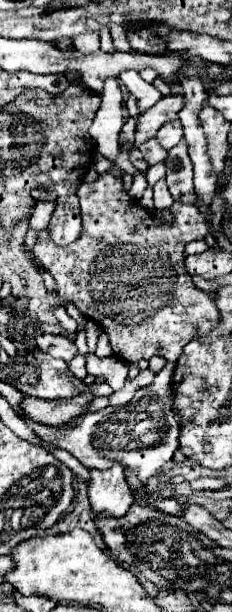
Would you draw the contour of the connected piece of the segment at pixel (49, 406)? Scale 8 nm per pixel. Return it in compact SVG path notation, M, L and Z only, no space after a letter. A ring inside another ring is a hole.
M79 394L71 400L41 400L41 398L29 398L25 396L17 414L23 420L45 424L45 426L63 426L71 418L79 416L89 402L93 400L93 394Z

